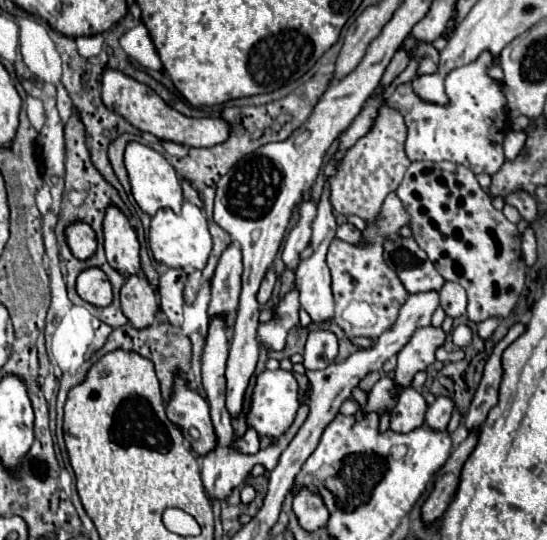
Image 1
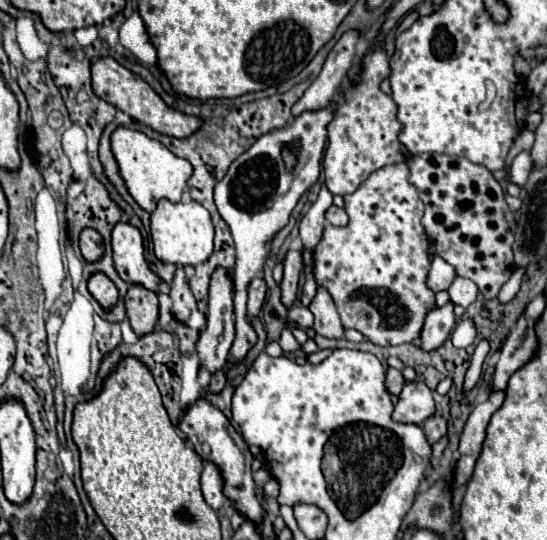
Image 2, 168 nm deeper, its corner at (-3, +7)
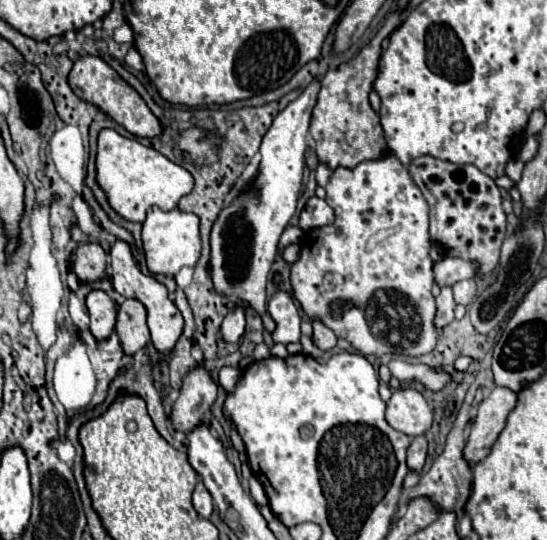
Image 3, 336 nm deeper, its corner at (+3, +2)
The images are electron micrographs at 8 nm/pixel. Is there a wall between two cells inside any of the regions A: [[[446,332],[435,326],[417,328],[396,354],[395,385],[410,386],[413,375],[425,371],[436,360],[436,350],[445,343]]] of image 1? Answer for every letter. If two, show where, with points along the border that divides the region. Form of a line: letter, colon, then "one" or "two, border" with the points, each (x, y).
A: one

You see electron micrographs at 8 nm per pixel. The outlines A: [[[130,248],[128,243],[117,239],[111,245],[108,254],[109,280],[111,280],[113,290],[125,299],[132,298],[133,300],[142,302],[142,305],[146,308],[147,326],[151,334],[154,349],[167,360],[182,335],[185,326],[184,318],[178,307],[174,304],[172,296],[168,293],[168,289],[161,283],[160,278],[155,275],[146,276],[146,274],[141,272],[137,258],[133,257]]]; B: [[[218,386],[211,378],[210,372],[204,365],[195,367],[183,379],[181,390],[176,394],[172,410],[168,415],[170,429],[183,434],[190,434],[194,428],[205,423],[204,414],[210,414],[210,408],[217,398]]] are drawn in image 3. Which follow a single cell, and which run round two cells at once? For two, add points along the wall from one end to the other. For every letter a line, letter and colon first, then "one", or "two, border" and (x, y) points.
A: one
B: one

